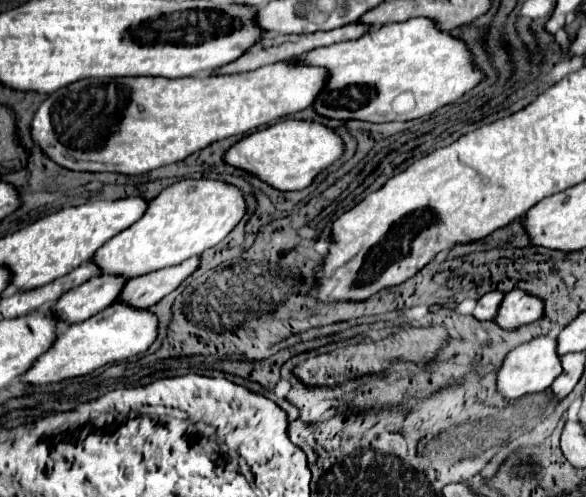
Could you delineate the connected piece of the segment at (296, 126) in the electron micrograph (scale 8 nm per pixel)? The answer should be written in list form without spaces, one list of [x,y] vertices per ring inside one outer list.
[[[282,120],[268,128],[252,132],[250,136],[244,136],[236,144],[232,144],[224,152],[224,162],[260,178],[262,182],[280,192],[290,192],[306,188],[314,180],[314,176],[320,170],[328,168],[334,160],[338,160],[340,154],[342,142],[330,128],[318,122]]]

